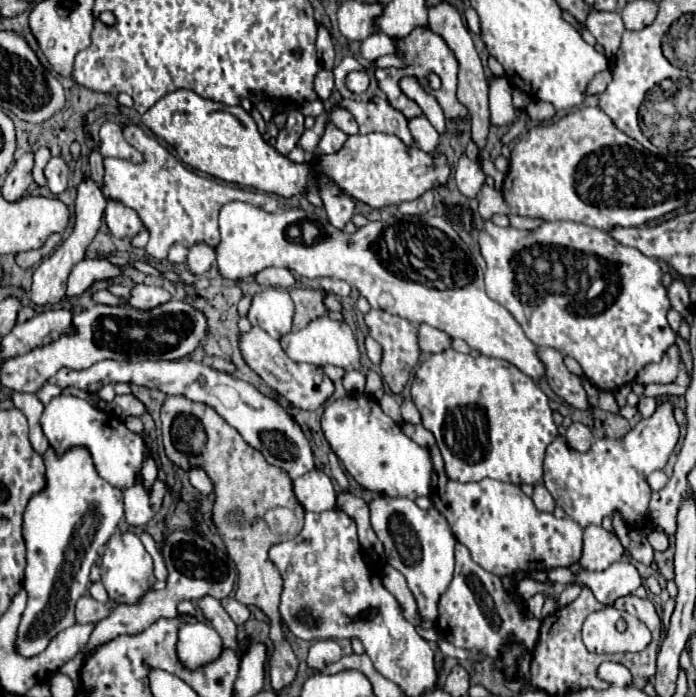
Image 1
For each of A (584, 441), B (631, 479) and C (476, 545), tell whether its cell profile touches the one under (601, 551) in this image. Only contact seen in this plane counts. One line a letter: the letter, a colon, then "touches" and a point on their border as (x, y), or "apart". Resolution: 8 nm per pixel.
A: apart
B: touches (591, 524)
C: touches (582, 545)

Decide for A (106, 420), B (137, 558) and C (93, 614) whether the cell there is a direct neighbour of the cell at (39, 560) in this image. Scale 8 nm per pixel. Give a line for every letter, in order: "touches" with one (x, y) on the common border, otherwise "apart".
A: touches (93, 463)
B: touches (104, 546)
C: touches (74, 607)

